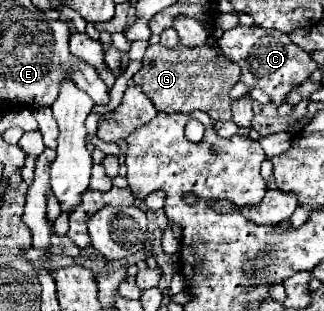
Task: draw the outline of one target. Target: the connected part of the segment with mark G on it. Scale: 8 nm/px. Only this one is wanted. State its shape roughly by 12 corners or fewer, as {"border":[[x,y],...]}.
{"border":[[150,45],[132,77],[160,113],[228,121],[240,67],[218,45]]}

